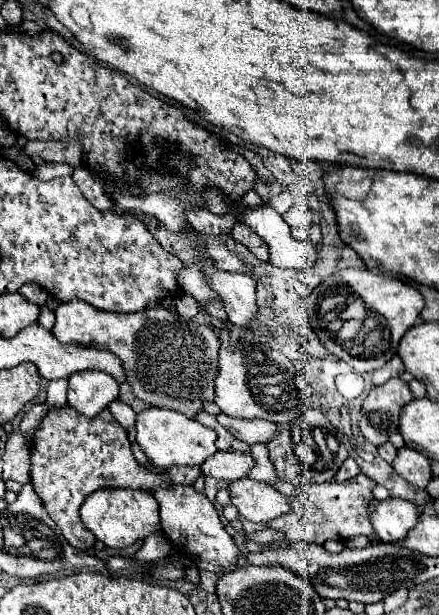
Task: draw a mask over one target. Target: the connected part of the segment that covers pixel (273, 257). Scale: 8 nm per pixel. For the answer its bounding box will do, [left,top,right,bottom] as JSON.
[237,204,317,272]

